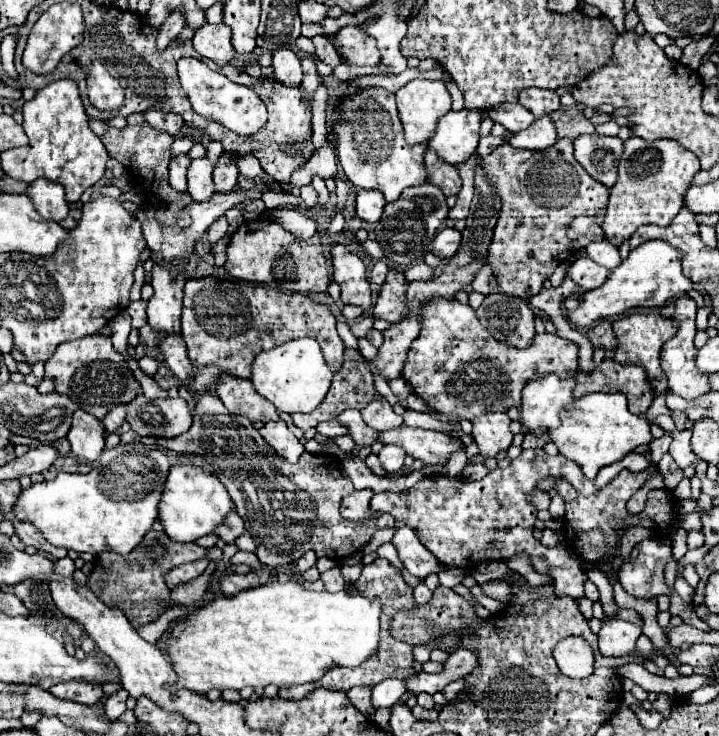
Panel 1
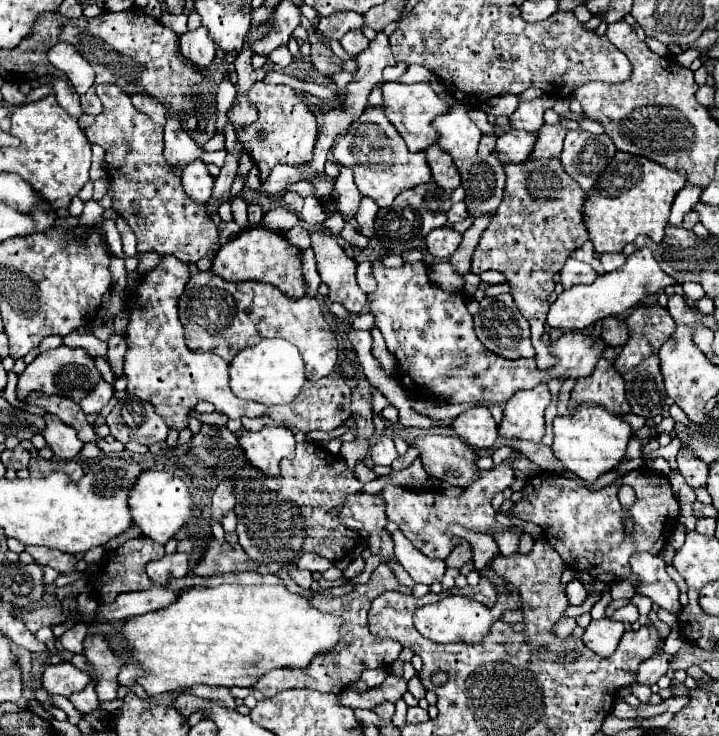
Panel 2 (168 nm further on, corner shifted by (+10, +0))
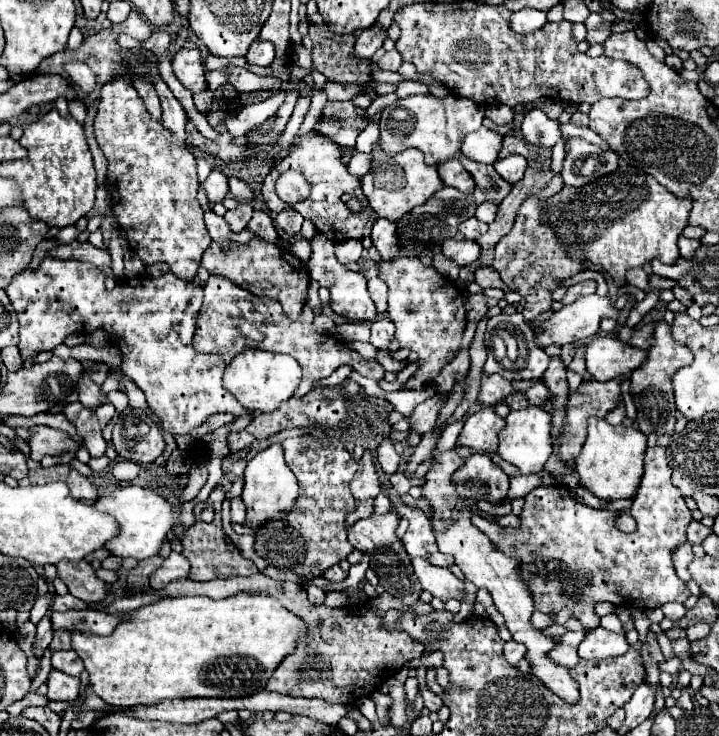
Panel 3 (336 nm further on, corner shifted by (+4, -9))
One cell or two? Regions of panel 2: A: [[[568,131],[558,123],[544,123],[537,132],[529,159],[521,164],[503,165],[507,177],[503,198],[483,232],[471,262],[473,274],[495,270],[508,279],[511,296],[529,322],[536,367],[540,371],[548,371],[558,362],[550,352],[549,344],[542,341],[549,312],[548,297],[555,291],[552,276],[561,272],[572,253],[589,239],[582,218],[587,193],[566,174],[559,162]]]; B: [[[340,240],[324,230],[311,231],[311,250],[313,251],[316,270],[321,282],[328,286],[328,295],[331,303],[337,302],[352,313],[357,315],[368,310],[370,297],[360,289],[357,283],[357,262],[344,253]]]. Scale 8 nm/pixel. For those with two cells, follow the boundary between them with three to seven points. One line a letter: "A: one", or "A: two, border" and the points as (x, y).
A: two, border (529, 159), (544, 158), (558, 159)
B: one

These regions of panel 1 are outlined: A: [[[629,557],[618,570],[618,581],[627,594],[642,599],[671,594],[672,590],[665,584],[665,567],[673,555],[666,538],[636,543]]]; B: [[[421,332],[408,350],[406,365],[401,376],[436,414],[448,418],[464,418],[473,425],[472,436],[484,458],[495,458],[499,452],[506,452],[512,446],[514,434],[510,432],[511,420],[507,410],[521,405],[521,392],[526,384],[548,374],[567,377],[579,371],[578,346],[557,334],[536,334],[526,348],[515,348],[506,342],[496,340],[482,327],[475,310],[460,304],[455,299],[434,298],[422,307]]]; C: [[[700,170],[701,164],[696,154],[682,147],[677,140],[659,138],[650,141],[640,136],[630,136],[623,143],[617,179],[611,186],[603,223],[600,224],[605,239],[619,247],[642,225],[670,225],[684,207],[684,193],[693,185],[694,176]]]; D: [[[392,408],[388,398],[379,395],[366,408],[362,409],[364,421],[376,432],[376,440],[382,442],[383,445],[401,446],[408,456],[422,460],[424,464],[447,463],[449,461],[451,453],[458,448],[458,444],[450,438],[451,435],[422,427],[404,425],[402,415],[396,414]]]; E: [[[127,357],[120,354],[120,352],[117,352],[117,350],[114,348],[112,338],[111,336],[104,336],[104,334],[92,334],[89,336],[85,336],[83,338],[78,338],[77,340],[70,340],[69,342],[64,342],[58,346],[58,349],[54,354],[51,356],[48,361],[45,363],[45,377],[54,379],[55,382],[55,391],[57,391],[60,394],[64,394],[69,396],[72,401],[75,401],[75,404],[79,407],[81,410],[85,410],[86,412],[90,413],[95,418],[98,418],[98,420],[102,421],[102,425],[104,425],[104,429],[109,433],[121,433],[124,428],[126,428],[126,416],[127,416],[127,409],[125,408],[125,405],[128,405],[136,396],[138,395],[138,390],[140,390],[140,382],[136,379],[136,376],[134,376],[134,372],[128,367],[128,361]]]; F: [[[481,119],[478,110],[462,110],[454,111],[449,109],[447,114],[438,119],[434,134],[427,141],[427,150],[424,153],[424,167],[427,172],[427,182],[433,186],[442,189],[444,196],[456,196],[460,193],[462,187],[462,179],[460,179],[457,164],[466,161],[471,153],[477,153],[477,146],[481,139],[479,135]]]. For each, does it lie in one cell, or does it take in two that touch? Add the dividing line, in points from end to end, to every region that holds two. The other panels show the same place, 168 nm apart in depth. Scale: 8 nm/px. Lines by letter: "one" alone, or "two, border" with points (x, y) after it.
A: one
B: two, border (506, 412), (490, 411), (470, 420)
C: one
D: two, border (403, 425), (389, 428), (376, 432)
E: two, border (124, 406), (115, 406), (102, 420)
F: two, border (427, 149), (432, 150), (441, 160), (455, 165)

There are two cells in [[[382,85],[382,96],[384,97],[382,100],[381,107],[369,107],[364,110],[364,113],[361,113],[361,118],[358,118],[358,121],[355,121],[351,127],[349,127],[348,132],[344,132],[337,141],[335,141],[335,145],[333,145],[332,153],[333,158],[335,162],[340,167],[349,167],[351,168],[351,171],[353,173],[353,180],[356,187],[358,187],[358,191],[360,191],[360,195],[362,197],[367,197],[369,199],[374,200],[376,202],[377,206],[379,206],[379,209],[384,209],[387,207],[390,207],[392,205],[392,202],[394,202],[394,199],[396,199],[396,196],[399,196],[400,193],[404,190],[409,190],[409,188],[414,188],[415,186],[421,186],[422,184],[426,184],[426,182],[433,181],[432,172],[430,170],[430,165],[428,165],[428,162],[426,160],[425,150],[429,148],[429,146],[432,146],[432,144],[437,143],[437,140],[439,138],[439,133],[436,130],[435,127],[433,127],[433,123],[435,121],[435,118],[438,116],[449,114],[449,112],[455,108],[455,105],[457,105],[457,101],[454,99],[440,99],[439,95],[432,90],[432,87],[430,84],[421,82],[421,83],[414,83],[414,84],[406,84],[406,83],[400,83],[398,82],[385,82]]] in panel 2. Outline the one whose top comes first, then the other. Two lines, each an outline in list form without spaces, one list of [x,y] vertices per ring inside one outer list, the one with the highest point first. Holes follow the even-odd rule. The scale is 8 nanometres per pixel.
[[[385,82],[382,85],[382,96],[384,97],[382,100],[381,108],[383,108],[386,118],[388,118],[388,121],[392,125],[394,125],[394,128],[398,130],[400,133],[400,136],[402,136],[403,140],[405,140],[405,143],[407,144],[407,148],[412,153],[417,152],[423,152],[425,153],[425,150],[429,148],[429,146],[432,146],[432,144],[437,143],[437,140],[439,138],[439,133],[436,130],[435,127],[433,127],[433,123],[435,121],[435,118],[438,116],[449,114],[449,112],[455,108],[455,105],[457,105],[457,101],[454,99],[440,99],[439,95],[432,90],[432,87],[430,84],[421,82],[421,83],[414,83],[414,84],[406,84],[406,83],[400,83],[398,82]]]
[[[369,107],[361,113],[348,132],[333,145],[333,158],[340,167],[349,167],[360,195],[374,200],[379,209],[390,207],[404,190],[433,181],[430,165],[423,152],[412,153],[394,125],[386,118],[383,108]]]

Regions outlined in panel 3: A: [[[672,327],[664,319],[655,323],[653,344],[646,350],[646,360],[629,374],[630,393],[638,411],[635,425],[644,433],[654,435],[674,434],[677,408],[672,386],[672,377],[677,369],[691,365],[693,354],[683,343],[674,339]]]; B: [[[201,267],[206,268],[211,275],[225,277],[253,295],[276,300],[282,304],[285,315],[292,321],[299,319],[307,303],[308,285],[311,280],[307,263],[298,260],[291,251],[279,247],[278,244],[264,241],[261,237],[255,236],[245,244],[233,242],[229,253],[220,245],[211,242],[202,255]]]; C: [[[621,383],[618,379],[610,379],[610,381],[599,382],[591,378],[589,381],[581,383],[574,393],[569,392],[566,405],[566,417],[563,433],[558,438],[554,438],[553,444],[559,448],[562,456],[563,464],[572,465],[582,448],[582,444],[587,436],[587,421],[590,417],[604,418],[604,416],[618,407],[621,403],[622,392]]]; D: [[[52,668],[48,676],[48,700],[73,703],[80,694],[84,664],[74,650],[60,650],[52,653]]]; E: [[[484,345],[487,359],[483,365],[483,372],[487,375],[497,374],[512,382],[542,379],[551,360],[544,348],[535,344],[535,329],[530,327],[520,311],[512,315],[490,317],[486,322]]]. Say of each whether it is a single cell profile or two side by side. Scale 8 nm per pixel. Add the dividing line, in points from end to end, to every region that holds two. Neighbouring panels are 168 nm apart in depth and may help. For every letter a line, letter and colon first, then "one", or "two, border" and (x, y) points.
A: one
B: one
C: one
D: two, border (53, 668), (66, 673), (78, 676)
E: one

